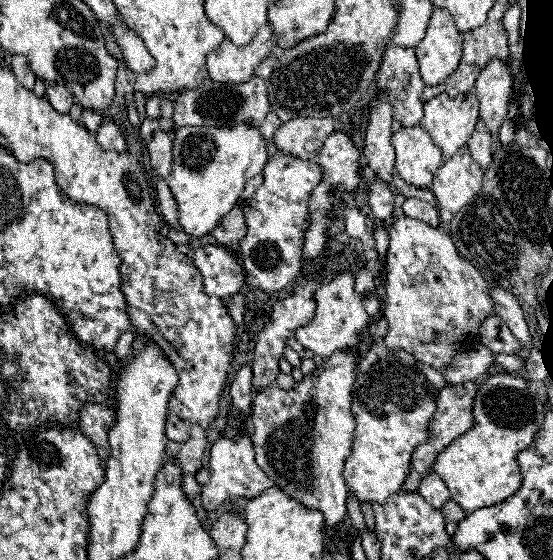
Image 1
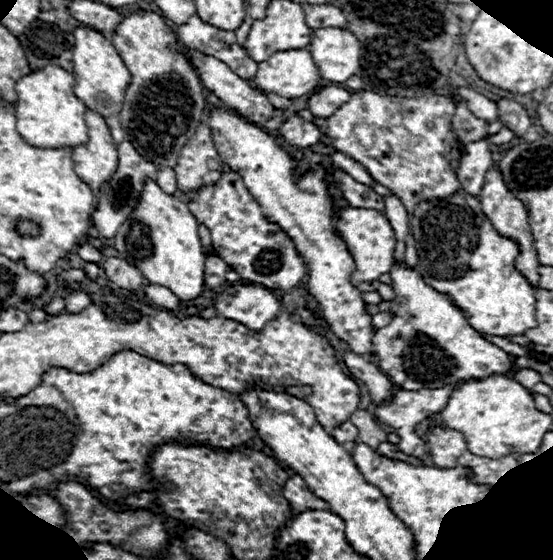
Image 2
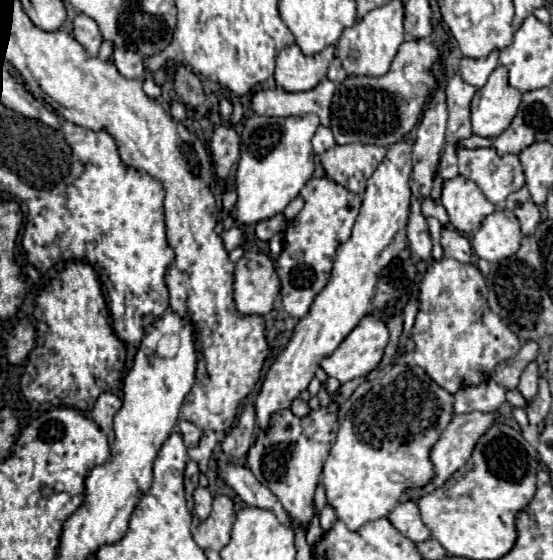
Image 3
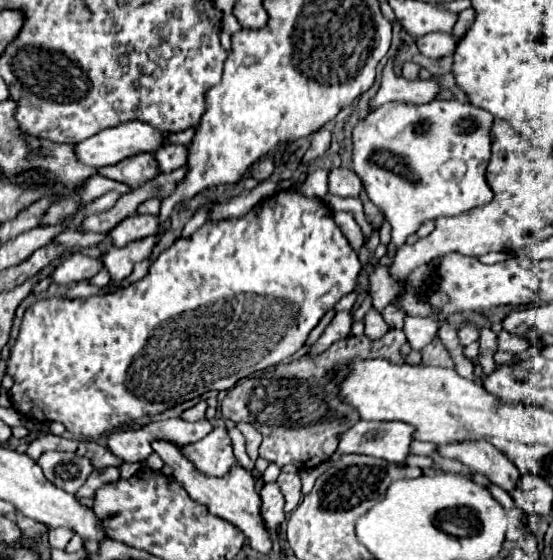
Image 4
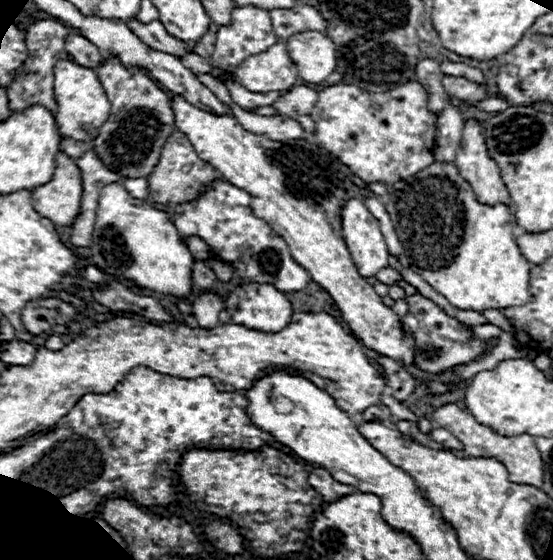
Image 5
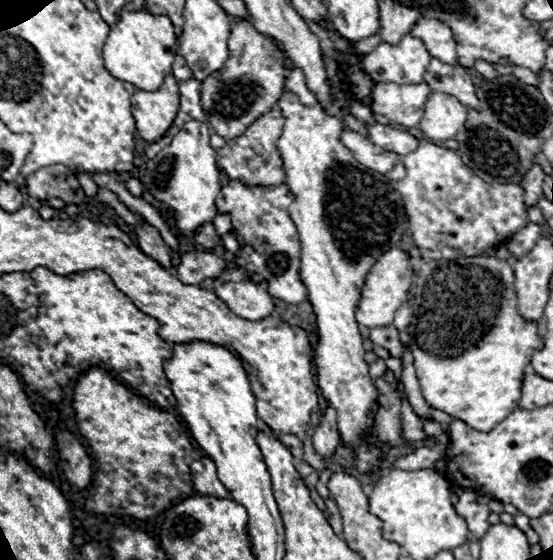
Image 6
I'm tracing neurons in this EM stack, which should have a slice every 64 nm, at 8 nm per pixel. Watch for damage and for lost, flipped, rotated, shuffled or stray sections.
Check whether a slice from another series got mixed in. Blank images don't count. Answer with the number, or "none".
4

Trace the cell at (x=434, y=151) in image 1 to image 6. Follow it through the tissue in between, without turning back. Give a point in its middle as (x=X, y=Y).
(x=403, y=104)

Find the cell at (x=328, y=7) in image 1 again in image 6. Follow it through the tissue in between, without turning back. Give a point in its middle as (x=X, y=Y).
(x=201, y=42)

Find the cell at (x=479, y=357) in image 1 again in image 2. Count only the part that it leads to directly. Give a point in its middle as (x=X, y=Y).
(x=474, y=161)

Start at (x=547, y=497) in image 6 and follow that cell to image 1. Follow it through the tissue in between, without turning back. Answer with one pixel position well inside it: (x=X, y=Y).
(x=407, y=528)

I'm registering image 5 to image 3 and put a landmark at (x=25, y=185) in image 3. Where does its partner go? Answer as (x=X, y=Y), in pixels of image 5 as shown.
(x=92, y=483)

